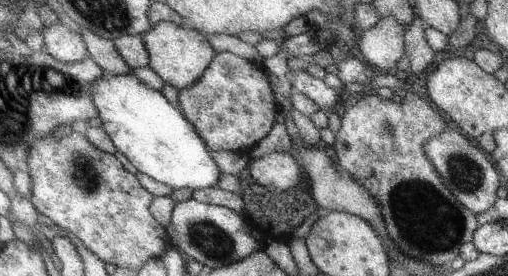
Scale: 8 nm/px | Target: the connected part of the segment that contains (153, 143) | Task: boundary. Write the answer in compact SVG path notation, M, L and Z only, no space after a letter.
M135 73L111 77L105 74L90 89L94 104L99 109L99 117L103 121L102 128L108 133L117 151L123 153L131 164L137 168L139 174L145 174L160 184L171 189L191 188L191 190L204 190L218 187L222 173L217 162L213 160L210 148L203 137L197 133L191 121L183 112L172 106L160 90L147 86L139 80Z

